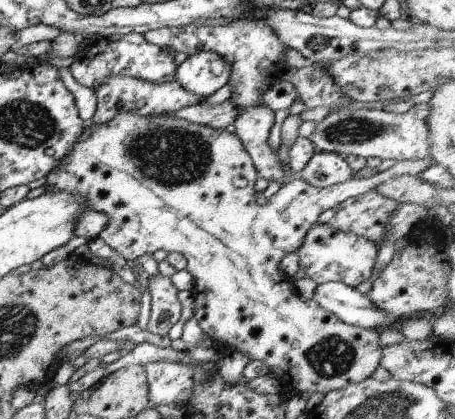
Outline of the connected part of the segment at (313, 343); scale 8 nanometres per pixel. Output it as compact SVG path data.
M125 111L115 113L114 117L105 124L91 124L91 121L83 124L82 133L79 133L74 145L71 145L70 150L44 176L45 182L43 186L45 192L59 192L65 195L78 196L84 199L87 209L103 213L107 217L107 222L103 230L99 231L97 237L101 238L109 248L118 252L128 263L138 260L141 255L151 255L155 250L165 250L168 253L181 254L186 260L185 270L189 272L194 280L192 316L195 317L197 326L200 326L203 334L205 333L211 340L217 340L221 346L227 346L231 350L246 354L250 360L260 360L267 366L268 374L277 377L280 381L287 382L291 388L296 390L295 394L307 392L310 396L311 394L315 394L315 392L329 392L341 389L350 384L357 384L371 376L373 370L380 365L382 347L379 345L379 331L375 329L362 329L355 325L347 324L339 320L334 314L329 313L328 310L321 308L313 299L306 300L299 296L294 290L292 279L286 277L280 271L280 260L286 254L292 253L298 248L302 243L307 229L316 222L319 213L327 210L327 208L336 207L340 202L347 200L347 198L372 190L379 183L395 175L409 174L417 176L421 172L431 171L434 164L429 155L419 160L397 161L387 170L381 171L367 179L351 179L344 183L337 183L328 187L315 188L296 176L291 182L281 185L276 193L267 198L265 204L257 205L255 204L256 190L253 189L253 184L255 184L257 179L255 167L247 151L243 148L241 141L236 137L231 128L212 129L208 126L191 124L183 120L183 118L166 115L166 113L139 116L138 114Z

